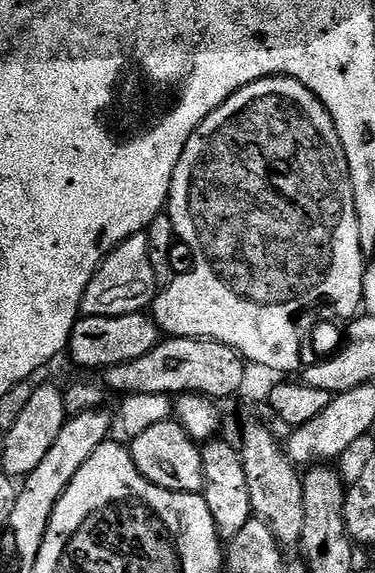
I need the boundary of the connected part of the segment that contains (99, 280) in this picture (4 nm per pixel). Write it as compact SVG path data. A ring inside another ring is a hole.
M148 233L132 234L123 240L97 267L91 284L81 301L84 316L127 316L148 311L157 297L159 287L155 268L151 268L151 248Z

